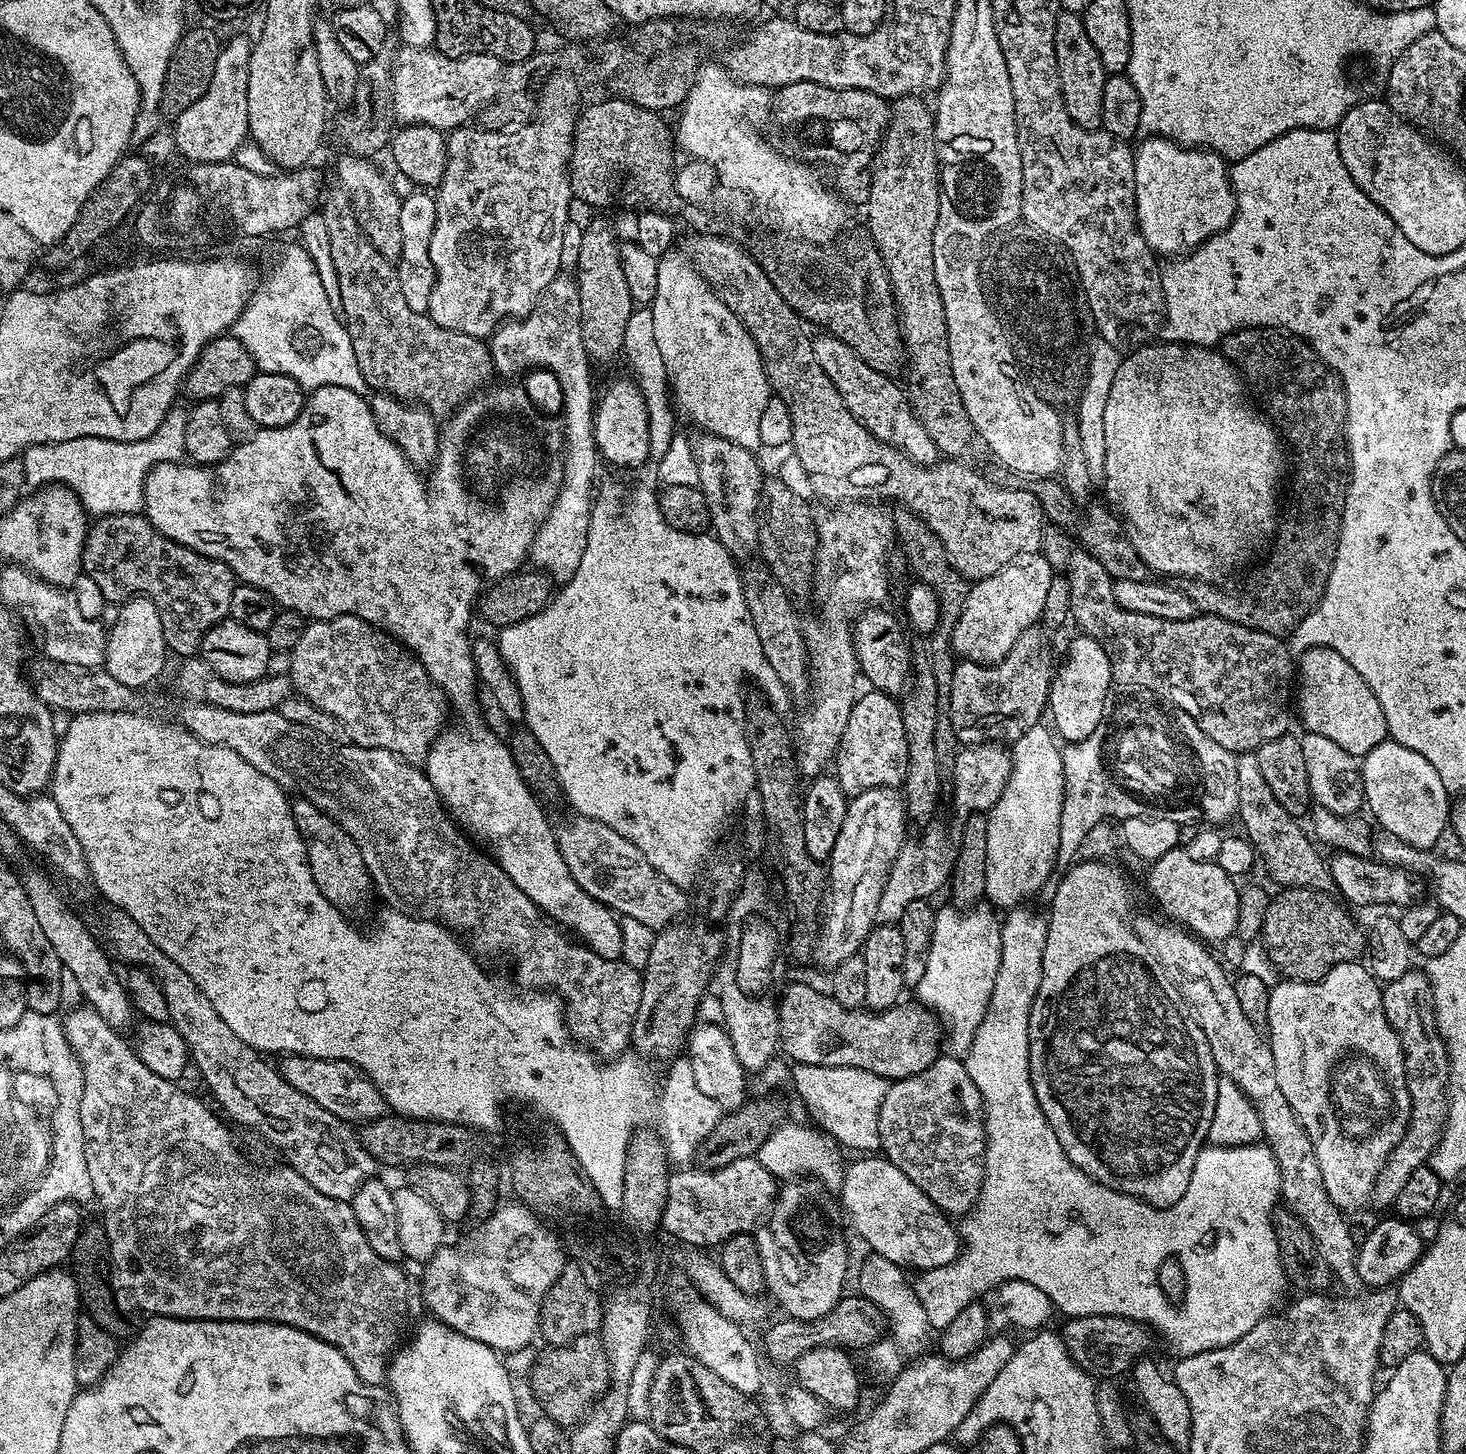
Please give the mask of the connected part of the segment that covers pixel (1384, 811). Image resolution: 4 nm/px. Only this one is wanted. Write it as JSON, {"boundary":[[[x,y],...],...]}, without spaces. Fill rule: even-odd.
{"boundary":[[[1389,738],[1363,757],[1362,771],[1366,808],[1372,811],[1373,818],[1390,835],[1397,836],[1401,845],[1432,850],[1450,824],[1450,793],[1438,778],[1438,770],[1422,754]]]}

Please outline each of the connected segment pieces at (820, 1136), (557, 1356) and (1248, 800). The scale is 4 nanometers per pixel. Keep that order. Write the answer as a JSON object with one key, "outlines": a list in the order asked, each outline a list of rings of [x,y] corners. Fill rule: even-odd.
{"outlines":[[[[781,1122],[772,1131],[770,1138],[762,1142],[755,1158],[777,1178],[811,1178],[829,1190],[841,1187],[846,1169],[845,1153],[833,1136],[818,1127],[808,1124],[788,1124]],[[841,1152],[841,1153],[840,1153]]],[[[599,1335],[579,1336],[569,1344],[545,1347],[536,1357],[531,1380],[530,1391],[540,1403],[543,1415],[558,1422],[565,1430],[579,1424],[610,1383],[610,1366]]],[[[1242,752],[1236,757],[1237,760],[1237,808],[1238,819],[1244,823],[1243,835],[1249,844],[1255,849],[1255,855],[1268,867],[1268,872],[1280,883],[1281,889],[1286,888],[1318,888],[1328,890],[1333,887],[1331,874],[1328,870],[1329,861],[1320,852],[1314,843],[1313,837],[1299,828],[1297,821],[1282,806],[1278,806],[1278,798],[1274,798],[1270,791],[1270,785],[1266,783],[1266,777],[1262,775],[1262,769],[1258,766],[1258,758],[1255,752]]]]}

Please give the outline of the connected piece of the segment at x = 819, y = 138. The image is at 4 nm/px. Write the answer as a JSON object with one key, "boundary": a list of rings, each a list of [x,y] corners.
{"boundary":[[[813,81],[785,84],[774,96],[774,120],[792,136],[808,143],[803,159],[825,160],[836,171],[834,188],[845,201],[867,201],[872,169],[884,132],[888,128],[890,104],[878,94],[858,89],[836,89]]]}

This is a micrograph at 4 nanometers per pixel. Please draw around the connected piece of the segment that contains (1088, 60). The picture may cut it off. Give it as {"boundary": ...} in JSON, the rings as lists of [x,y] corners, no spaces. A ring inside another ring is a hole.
{"boundary":[[[1060,11],[1054,22],[1054,58],[1062,90],[1062,102],[1066,102],[1066,114],[1078,126],[1086,130],[1102,129],[1102,92],[1109,73],[1098,58],[1098,50],[1086,34],[1083,15],[1079,12]]]}

